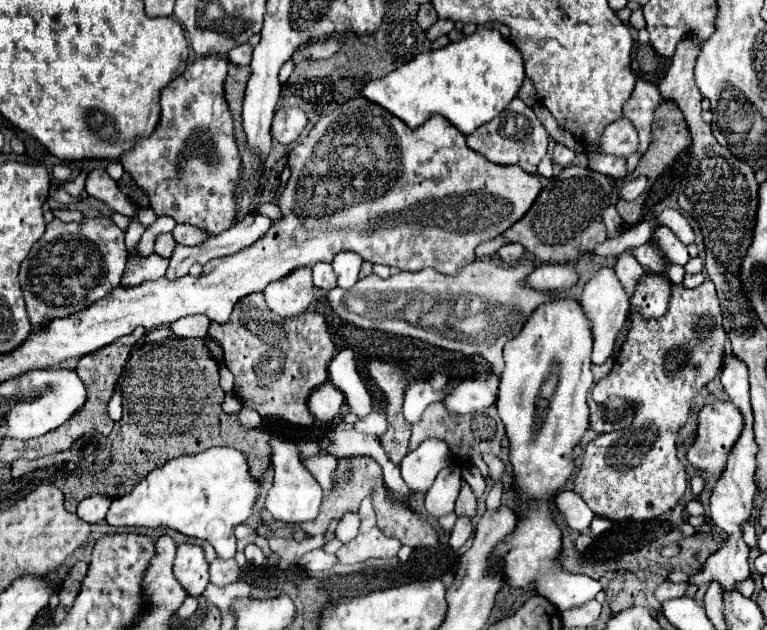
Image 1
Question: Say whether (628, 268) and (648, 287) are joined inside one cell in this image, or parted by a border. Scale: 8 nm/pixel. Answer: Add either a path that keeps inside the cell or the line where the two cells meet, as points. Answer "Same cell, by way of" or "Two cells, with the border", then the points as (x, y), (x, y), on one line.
Two cells, with the border (630, 299), (633, 297), (633, 292), (635, 292), (635, 288), (638, 286), (640, 279), (645, 275), (645, 272)

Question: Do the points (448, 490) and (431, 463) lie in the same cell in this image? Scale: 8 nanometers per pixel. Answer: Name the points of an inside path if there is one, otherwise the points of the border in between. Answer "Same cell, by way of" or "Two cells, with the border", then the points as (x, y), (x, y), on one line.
Two cells, with the border (425, 494), (442, 469), (456, 465)

